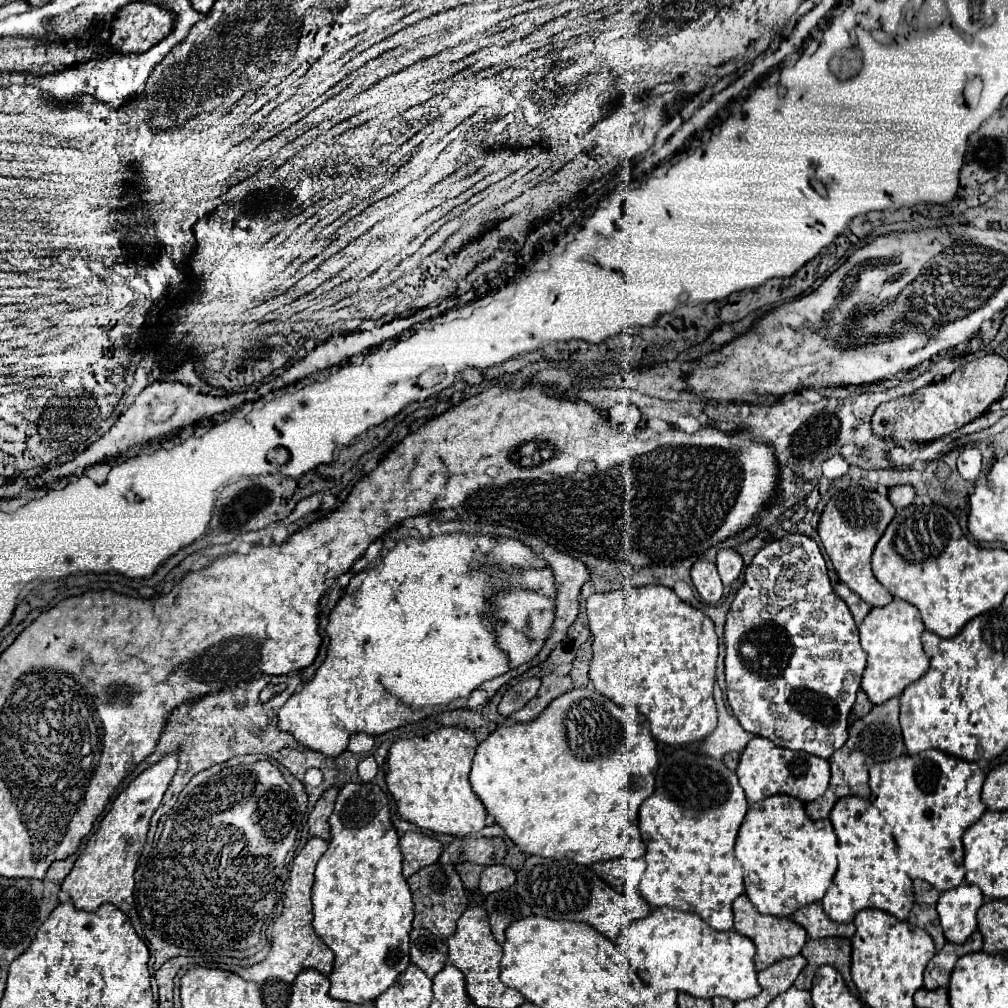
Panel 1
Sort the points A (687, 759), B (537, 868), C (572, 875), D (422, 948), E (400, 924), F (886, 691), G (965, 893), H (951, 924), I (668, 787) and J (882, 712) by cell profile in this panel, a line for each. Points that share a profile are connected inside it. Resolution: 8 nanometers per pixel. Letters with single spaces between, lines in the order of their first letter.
A I
B C
D
E
F
G H
J

